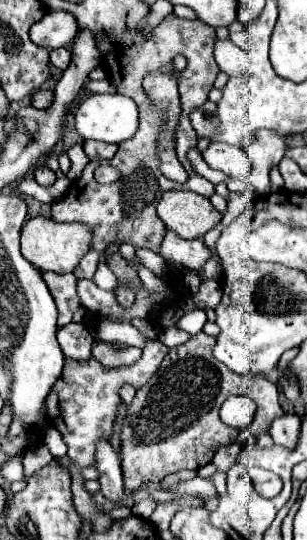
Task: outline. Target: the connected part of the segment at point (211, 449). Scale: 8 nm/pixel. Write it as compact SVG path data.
M199 332L189 342L171 348L159 370L137 390L121 428L121 470L125 492L135 492L143 482L159 484L165 476L179 470L197 470L211 462L221 444L237 440L237 430L225 426L219 418L223 400L231 394L247 394L257 404L255 418L249 426L254 436L267 432L269 422L281 416L277 386L265 378L233 374L213 358L215 338Z

